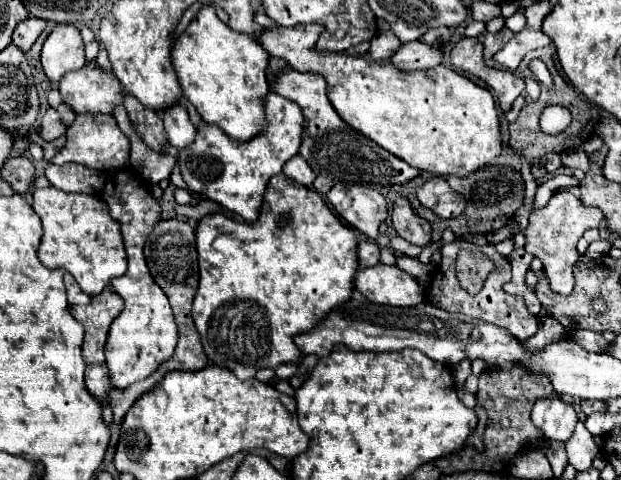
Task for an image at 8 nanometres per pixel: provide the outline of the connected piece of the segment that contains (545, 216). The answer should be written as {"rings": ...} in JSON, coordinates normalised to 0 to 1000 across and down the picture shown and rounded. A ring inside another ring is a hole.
{"rings":[[[918,394],[892,398],[889,415],[882,419],[882,427],[876,435],[853,444],[853,460],[850,460],[850,473],[844,481],[844,490],[847,490],[844,519],[876,548],[876,569],[886,581],[889,602],[895,602],[895,606],[921,606],[921,594],[924,594],[921,560],[924,560],[924,548],[931,544],[928,506],[940,490],[944,477],[966,473],[969,456],[973,452],[969,452],[966,435],[944,431],[931,415],[931,406],[924,398],[918,398]]]}

